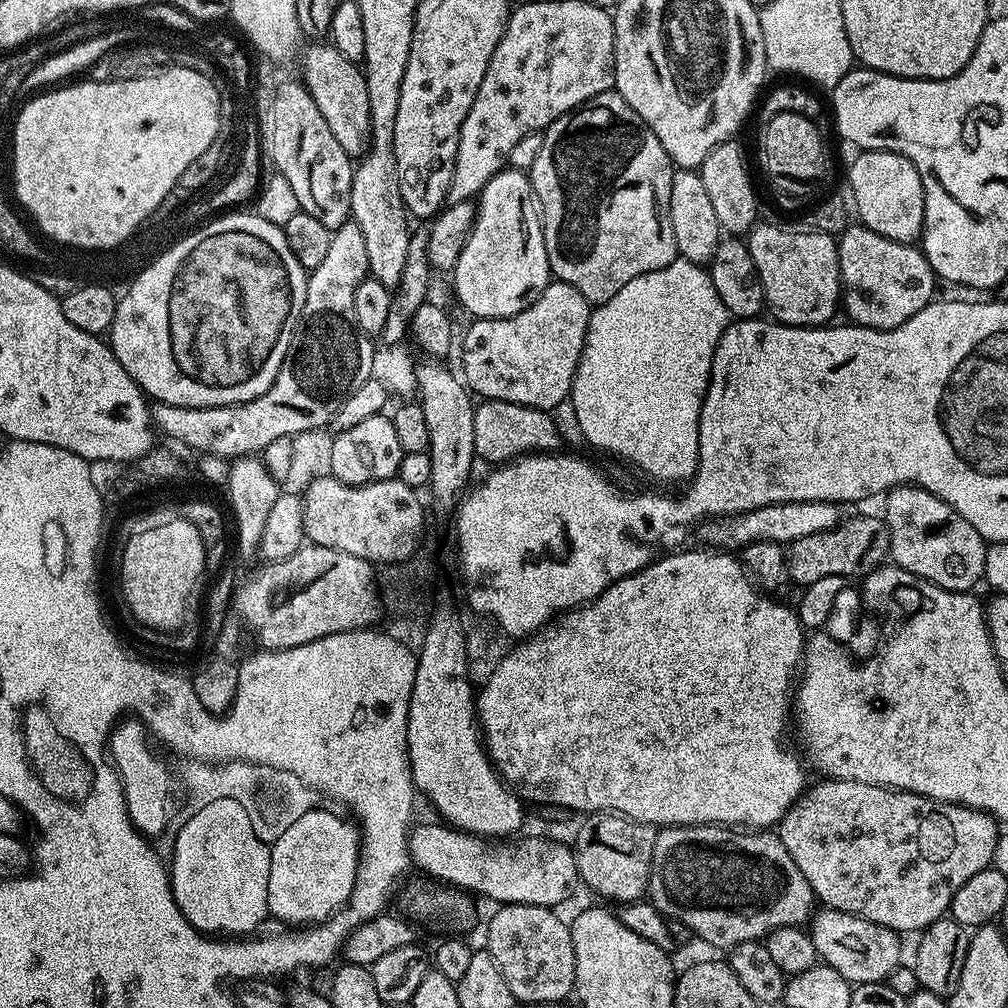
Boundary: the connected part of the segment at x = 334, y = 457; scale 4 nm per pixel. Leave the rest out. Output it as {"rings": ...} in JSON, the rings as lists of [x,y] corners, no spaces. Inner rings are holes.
{"rings":[[[387,415],[366,417],[349,428],[341,428],[332,436],[332,440],[332,448],[326,452],[326,464],[332,467],[329,468],[331,475],[341,485],[376,483],[395,477],[400,471],[400,459],[405,451],[401,448],[398,434]]]}

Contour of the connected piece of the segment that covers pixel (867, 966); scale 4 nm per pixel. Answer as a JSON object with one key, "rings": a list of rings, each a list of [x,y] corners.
{"rings":[[[829,906],[820,909],[821,912],[813,918],[812,928],[810,927],[817,957],[829,968],[838,970],[838,974],[846,976],[849,985],[881,983],[882,978],[890,972],[892,956],[900,952],[901,937],[898,933],[878,922],[870,922],[856,912],[844,912],[840,908]]]}

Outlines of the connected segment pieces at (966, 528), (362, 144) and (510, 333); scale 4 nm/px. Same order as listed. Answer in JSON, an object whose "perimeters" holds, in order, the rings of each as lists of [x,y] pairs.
{"perimeters":[[[[908,482],[893,487],[884,498],[882,524],[885,529],[888,527],[888,548],[892,551],[891,563],[895,567],[904,568],[918,580],[937,584],[947,592],[967,593],[976,583],[981,583],[988,548],[984,537],[974,530],[974,526],[970,526],[970,522],[966,522],[966,518],[962,518],[962,514],[955,512],[940,496]]],[[[331,42],[309,44],[312,45],[309,48],[307,45],[302,52],[302,60],[304,56],[305,62],[308,63],[304,68],[302,83],[314,98],[322,118],[326,118],[326,126],[330,126],[334,138],[338,138],[338,146],[342,146],[342,150],[349,156],[359,157],[369,143],[372,130],[370,102],[363,71],[360,71],[353,61],[345,58],[335,44]]],[[[549,282],[518,314],[501,320],[477,319],[464,336],[464,374],[467,387],[480,398],[525,404],[528,408],[553,410],[569,399],[572,380],[588,333],[590,302],[573,284]]]]}

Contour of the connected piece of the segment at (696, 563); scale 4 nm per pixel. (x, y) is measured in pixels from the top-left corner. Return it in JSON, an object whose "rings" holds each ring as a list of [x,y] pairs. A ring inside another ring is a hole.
{"rings":[[[704,550],[708,552],[676,552],[673,556],[656,558],[648,567],[642,567],[632,575],[626,575],[617,582],[609,585],[607,589],[597,596],[595,600],[561,615],[555,622],[549,623],[543,630],[529,635],[527,639],[517,646],[513,652],[508,652],[500,660],[500,665],[488,676],[484,689],[479,689],[476,696],[476,714],[479,727],[482,729],[482,743],[488,753],[488,759],[492,761],[500,779],[511,786],[521,797],[529,796],[540,804],[565,804],[566,807],[576,807],[580,814],[596,814],[601,810],[615,810],[619,815],[629,816],[632,820],[642,820],[645,824],[653,826],[679,826],[682,824],[716,823],[725,826],[776,826],[784,819],[788,809],[800,799],[805,791],[804,772],[789,758],[787,752],[780,748],[776,741],[776,735],[780,732],[780,723],[784,715],[790,712],[790,689],[794,684],[794,677],[802,664],[804,645],[806,643],[806,632],[791,607],[779,604],[776,600],[760,600],[759,596],[752,590],[749,573],[745,565],[735,560],[733,553],[728,550]]]}

